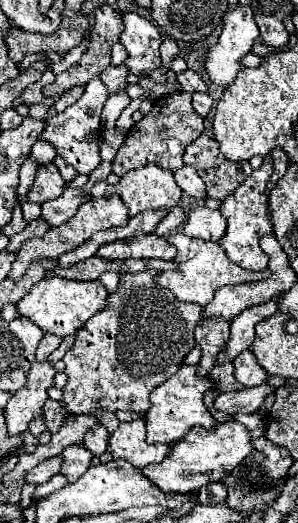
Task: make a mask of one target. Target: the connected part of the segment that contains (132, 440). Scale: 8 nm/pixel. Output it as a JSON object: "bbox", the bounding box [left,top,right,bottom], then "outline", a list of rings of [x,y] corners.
{"bbox":[110,417,168,467],"outline":[[[142,417],[130,423],[120,423],[120,427],[110,437],[110,447],[114,459],[124,459],[134,467],[160,463],[168,453],[168,445],[146,443],[146,429]]]}

